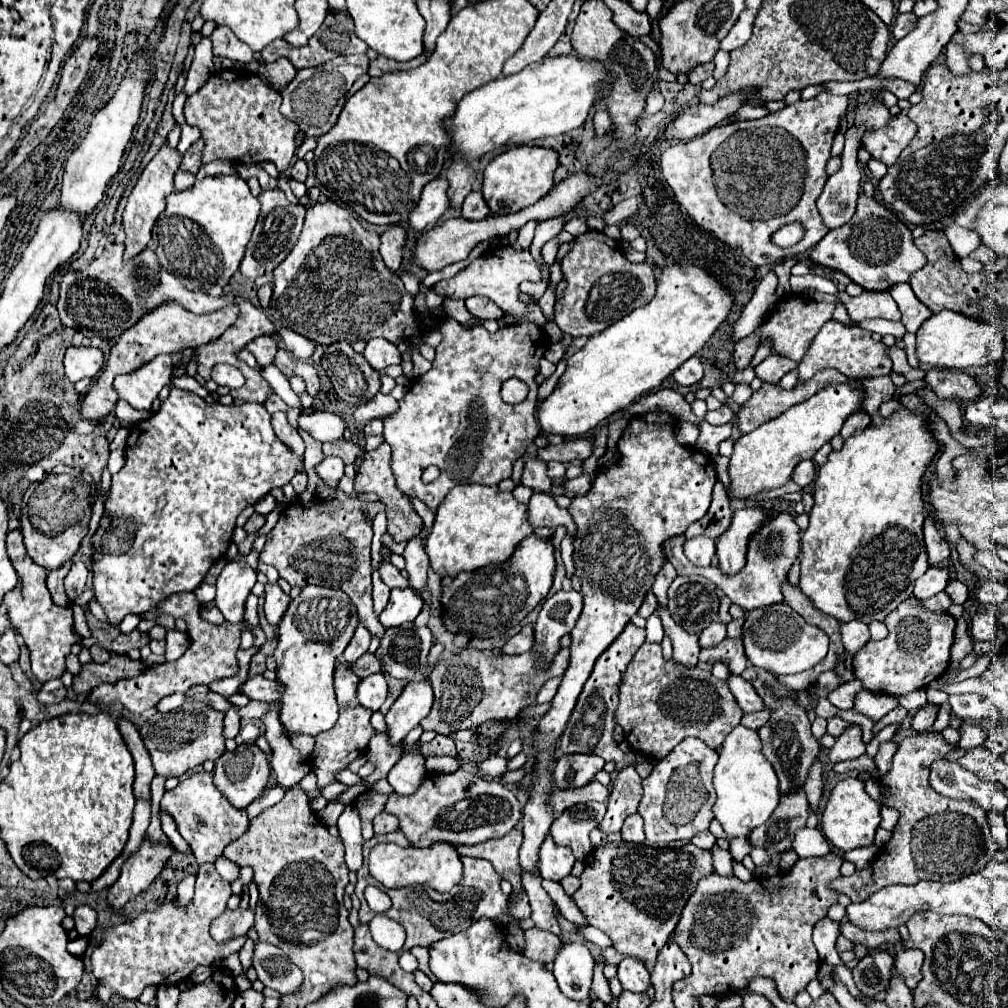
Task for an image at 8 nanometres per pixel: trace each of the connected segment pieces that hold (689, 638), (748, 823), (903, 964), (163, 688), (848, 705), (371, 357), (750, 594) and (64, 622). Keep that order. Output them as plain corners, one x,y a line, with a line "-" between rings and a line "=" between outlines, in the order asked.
657,607
657,613
663,621
663,629
665,635
673,641
673,659
685,667
697,667
699,663
699,643
697,643
697,635
689,635
685,633
669,615
669,611
663,611
661,607
=
737,725
719,749
719,763
715,767
713,785
717,801
713,805
715,819
725,829
727,837
747,837
755,827
763,825
779,805
779,783
773,765
763,757
761,739
757,731
=
901,949
895,953
895,967
901,971
901,977
909,989
915,989
921,981
923,953
919,949
=
173,593
165,601
157,603
151,611
140,615
143,620
155,620
158,615
171,615
185,619
187,623
187,635
189,635
189,649
181,655
177,661
165,661
161,665
147,667
141,675
117,681
117,685
99,685
93,689
87,697
93,705
107,705
107,703
121,703
125,709
129,709
133,715
143,713
149,707
155,707
159,699
177,693
177,691
189,691
195,685
209,685
213,681
221,681
225,677
233,677
239,673
239,661
237,661
237,649
241,641
241,629
243,625
211,625
199,617
199,601
193,593
=
851,679
851,681
839,685
835,691
831,691
827,695
827,699
839,709
853,709
853,699
859,691
863,691
863,683
859,679
=
369,339
367,347
363,351
363,357
377,371
383,371
389,365
401,363
401,353
399,353
397,345
393,345
387,339
=
781,511
781,513
769,515
765,519
765,523
749,539
745,569
741,569
737,575
731,575
731,577
725,577
718,567
699,568
695,567
693,563
689,563
689,559
683,553
685,541
687,541
685,535
677,535
677,537
665,541
665,557
669,563
675,565
677,573
679,575
697,575
698,573
713,581
735,605
739,605
745,611
783,601
783,593
781,593
783,583
787,581
789,569
793,567
793,563
797,561
797,557
801,553
801,529
795,523
795,515
791,515
789,511
=
19,529
11,531
7,535
7,553
11,557
11,563
19,575
19,583
13,591
9,591
3,599
9,611
9,621
17,633
23,635
25,645
31,653
31,669
33,675
45,683
49,679
61,677
65,671
65,657
69,655
69,649
73,643
77,643
77,637
73,635
73,611
71,607
59,607
49,597
45,579
47,569
41,569
29,555
23,543
23,533

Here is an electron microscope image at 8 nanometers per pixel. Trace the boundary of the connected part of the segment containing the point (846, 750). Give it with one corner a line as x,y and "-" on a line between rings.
851,725
845,729
843,735
837,737
835,745
831,747
831,761
847,761
847,759
853,759
853,757
861,757
865,753
865,743
861,741
861,725

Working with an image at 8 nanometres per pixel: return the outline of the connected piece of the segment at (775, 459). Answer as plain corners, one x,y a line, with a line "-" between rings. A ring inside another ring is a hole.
831,385
815,393
811,399
793,405
779,417
763,423
755,431
741,435
735,441
729,463
729,497
749,499
763,489
777,489
787,485
799,461
811,459
825,443
839,435
845,419
859,407
859,395
849,385

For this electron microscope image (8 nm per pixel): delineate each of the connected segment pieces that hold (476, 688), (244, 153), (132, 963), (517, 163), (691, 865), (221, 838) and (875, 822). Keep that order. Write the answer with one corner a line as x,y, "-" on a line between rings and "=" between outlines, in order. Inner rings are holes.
465,649
461,653
445,653
429,675
435,703
429,717
421,721
423,731
451,735
461,729
477,729
487,721
513,721
519,711
535,703
543,683
551,677
561,677
569,663
569,649
561,649
545,669
541,669
533,651
519,655
487,657
481,651
=
245,69
219,71
209,77
209,81
185,103
185,119
189,125
201,131
205,141
203,165
225,159
233,163
263,163
273,161
279,171
285,171
297,151
295,135
299,131
297,123
281,115
281,95
265,85
255,73
=
201,865
197,871
195,897
187,909
179,909
173,901
157,911
141,913
133,921
109,929
107,933
117,933
117,937
111,937
111,955
91,955
93,973
101,983
99,999
108,1003
113,993
137,999
151,983
175,985
187,979
197,965
211,965
215,959
225,959
227,955
237,953
245,943
245,935
227,943
217,943
209,935
213,917
219,917
225,911
229,897
231,885
219,877
215,865
=
513,147
499,157
495,157
487,167
485,167
485,179
483,179
483,197
485,203
489,205
491,213
495,215
507,215
507,213
517,213
539,199
543,199
551,187
553,187
553,173
557,169
557,153
551,149
543,147
=
693,843
681,845
681,847
647,847
647,845
605,845
595,849
585,865
585,871
581,873
581,887
573,895
575,905
583,913
589,925
601,929
611,941
613,947
629,957
641,959
649,971
653,971
657,963
657,955
661,947
669,941
671,933
675,931
681,909
685,907
685,901
693,895
693,889
697,887
697,881
701,877
709,877
713,873
713,855
709,849
699,849
=
207,771
195,773
187,779
183,779
175,789
165,791
165,795
161,799
161,809
175,819
177,831
193,849
199,865
213,863
223,853
225,845
229,845
231,841
235,841
249,829
247,813
241,809
235,809
221,795
221,791
213,785
213,775
=
857,777
843,779
833,787
833,791
829,795
829,801
827,801
823,817
821,817
821,831
837,849
843,849
843,851
871,845
873,837
875,837
875,829
879,827
879,821
881,821
879,809
881,809
879,803
867,795
865,783
861,779
857,779

